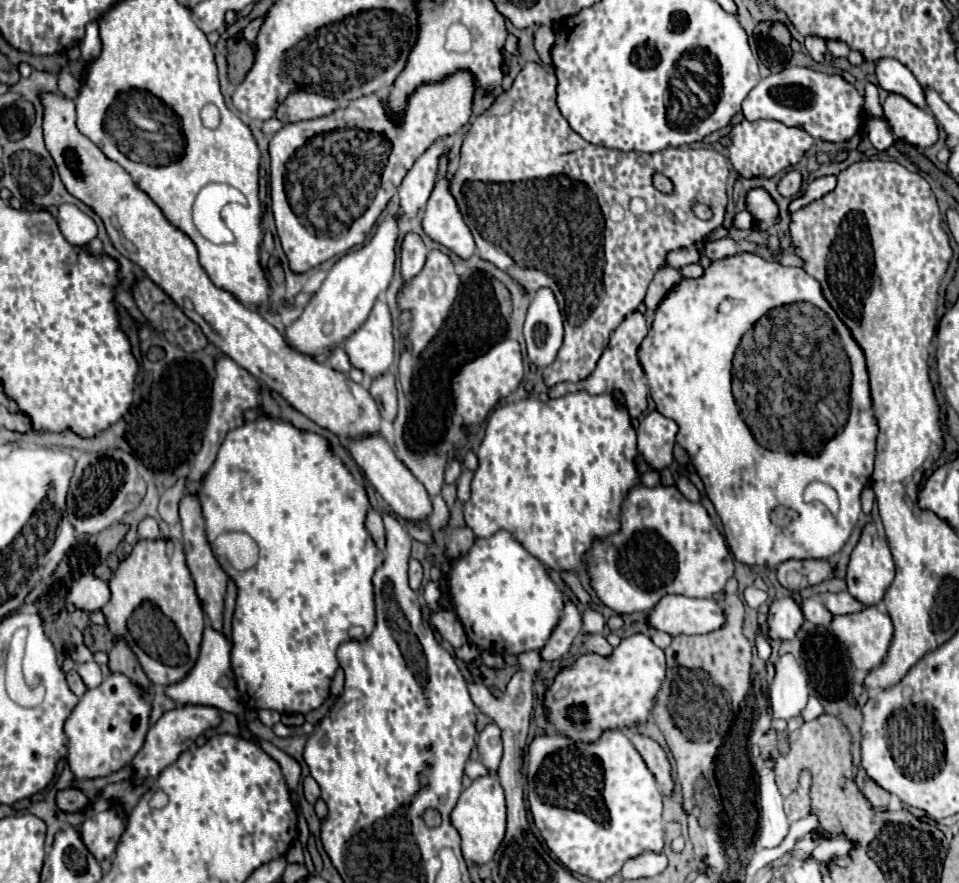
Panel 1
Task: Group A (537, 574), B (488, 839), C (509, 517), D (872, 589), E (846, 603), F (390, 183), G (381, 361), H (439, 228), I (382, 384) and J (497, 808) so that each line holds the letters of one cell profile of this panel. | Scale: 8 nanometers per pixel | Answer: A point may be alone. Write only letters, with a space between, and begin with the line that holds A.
A
B J
C
D
E
F
G
H
I

